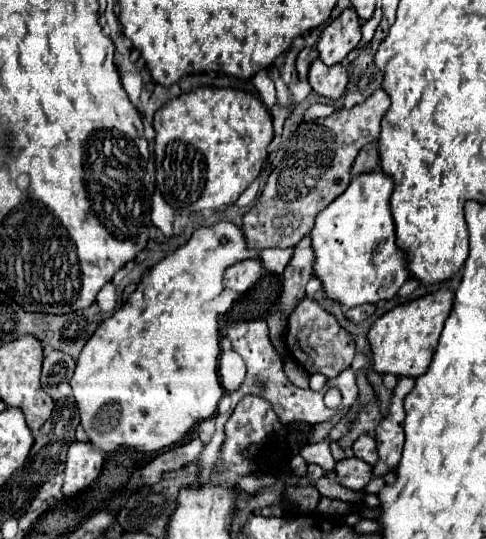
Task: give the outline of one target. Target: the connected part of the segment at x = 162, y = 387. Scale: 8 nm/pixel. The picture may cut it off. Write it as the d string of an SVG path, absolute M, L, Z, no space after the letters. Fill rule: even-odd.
M216 222L214 226L202 226L202 228L196 228L192 232L192 236L188 238L188 242L180 248L176 248L174 252L166 254L158 264L154 264L144 276L142 280L138 282L136 290L130 294L130 298L120 306L120 310L116 310L110 318L106 318L98 328L96 332L92 334L92 338L86 342L86 346L82 348L80 356L78 356L78 362L76 362L76 370L74 370L74 376L70 380L70 386L72 386L72 392L74 392L74 400L78 404L78 410L80 410L80 418L82 418L82 426L90 438L90 442L94 446L100 446L104 452L114 452L118 448L134 448L134 450L140 450L140 452L158 452L162 448L168 448L168 446L174 446L174 444L180 444L184 440L184 436L202 420L214 416L216 408L218 408L218 402L224 394L224 388L220 384L220 378L218 378L218 356L220 356L220 336L218 336L218 314L214 312L214 308L210 306L210 302L224 290L224 282L222 282L222 276L224 276L224 270L228 266L232 266L234 262L240 262L240 260L246 260L246 258L258 258L258 254L254 250L250 250L244 242L244 234L242 230L232 224L232 222Z

